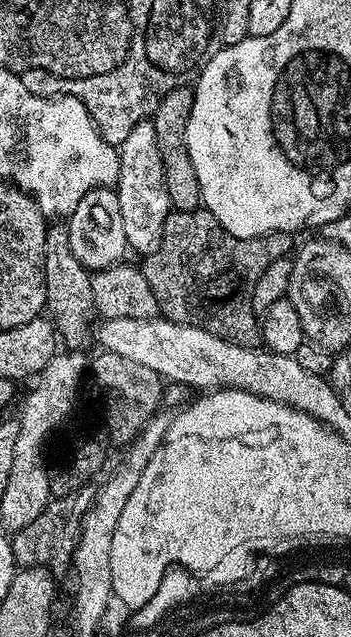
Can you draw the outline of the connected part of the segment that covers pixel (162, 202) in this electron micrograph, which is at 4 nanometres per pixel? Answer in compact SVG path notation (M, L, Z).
M143 121L124 137L124 141L118 147L120 157L120 177L116 184L118 200L120 201L120 221L124 224L124 237L126 246L131 252L139 251L139 256L145 257L158 248L164 221L171 213L170 198L168 197L168 185L164 185L164 161L160 157L160 147L156 145L156 129L153 122Z

